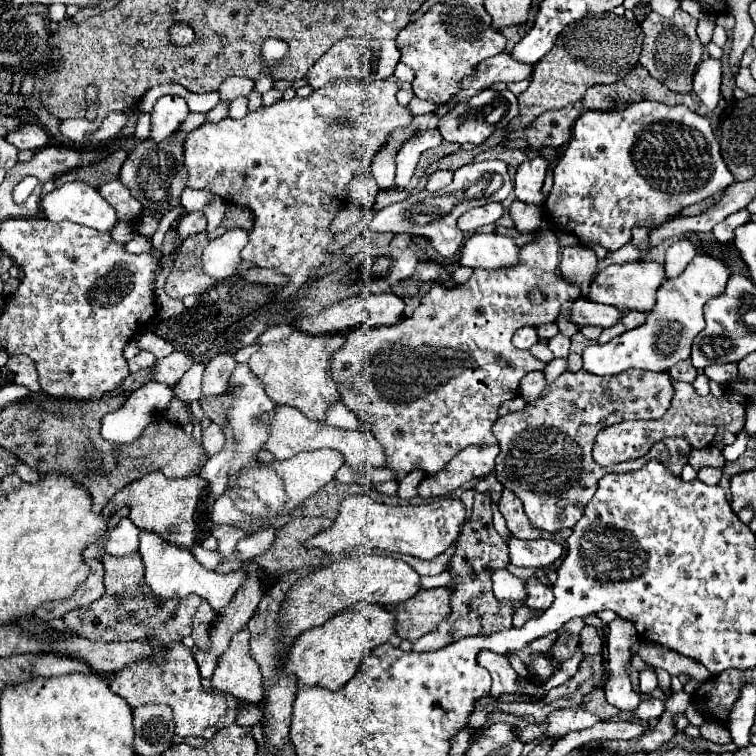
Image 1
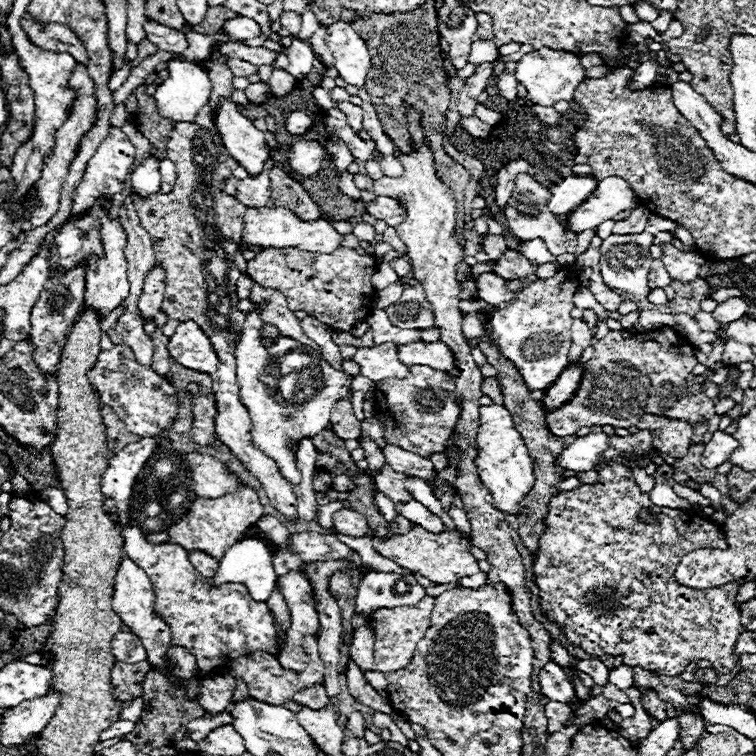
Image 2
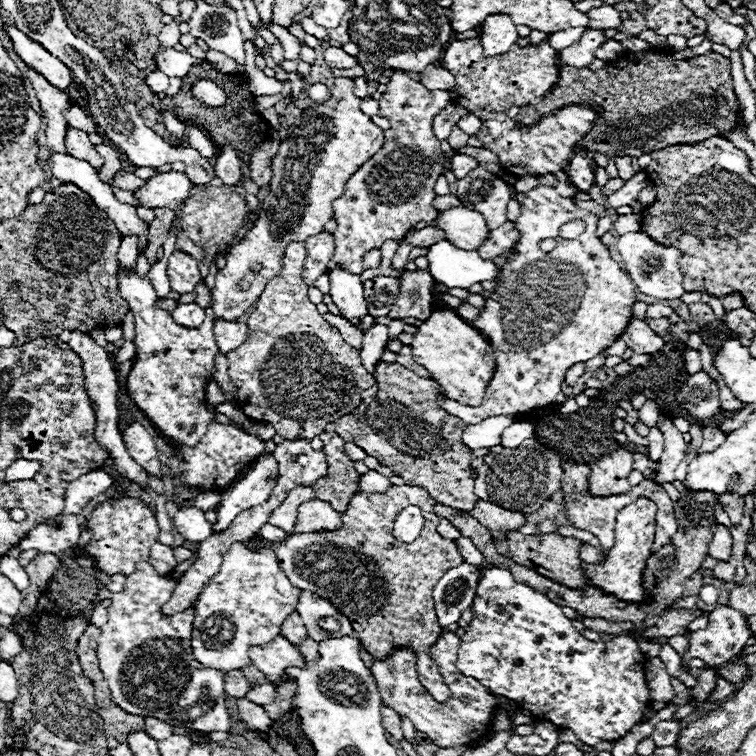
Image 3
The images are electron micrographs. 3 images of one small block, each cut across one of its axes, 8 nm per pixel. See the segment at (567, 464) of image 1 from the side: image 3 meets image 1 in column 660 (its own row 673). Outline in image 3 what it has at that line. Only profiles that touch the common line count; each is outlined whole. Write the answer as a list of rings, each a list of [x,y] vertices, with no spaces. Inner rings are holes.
[[[442,632],[438,642],[430,648],[432,658],[438,662],[442,680],[450,688],[450,698],[446,702],[428,704],[428,692],[422,692],[424,688],[416,678],[416,658],[408,648],[406,650],[394,650],[392,656],[386,658],[384,662],[374,660],[374,664],[370,668],[384,704],[388,704],[400,716],[406,716],[414,724],[416,730],[424,732],[432,740],[432,744],[436,744],[440,748],[446,748],[452,744],[470,746],[470,744],[478,742],[478,738],[484,738],[484,734],[488,732],[486,722],[490,722],[490,718],[498,706],[496,698],[476,678],[464,676],[456,668],[458,646],[460,646],[460,638],[454,632]]]

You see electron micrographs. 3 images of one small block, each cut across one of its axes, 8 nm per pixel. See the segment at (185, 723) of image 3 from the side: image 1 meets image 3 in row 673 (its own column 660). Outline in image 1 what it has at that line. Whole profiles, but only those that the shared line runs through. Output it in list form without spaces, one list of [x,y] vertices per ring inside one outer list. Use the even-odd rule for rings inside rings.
[[[652,100],[634,102],[624,110],[588,110],[580,116],[574,124],[572,140],[553,175],[553,188],[544,202],[544,210],[552,218],[548,219],[550,225],[560,232],[574,234],[580,246],[594,242],[608,250],[618,250],[630,242],[630,228],[634,224],[646,220],[662,222],[664,218],[678,214],[684,206],[706,200],[734,182],[734,176],[720,156],[720,146],[706,116],[692,112],[684,104],[668,106]]]

